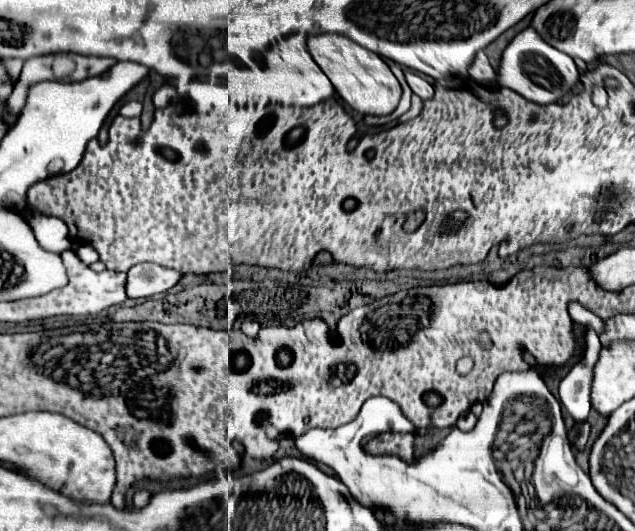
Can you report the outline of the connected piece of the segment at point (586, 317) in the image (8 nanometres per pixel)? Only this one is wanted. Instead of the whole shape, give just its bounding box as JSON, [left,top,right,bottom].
[568,302,602,334]

